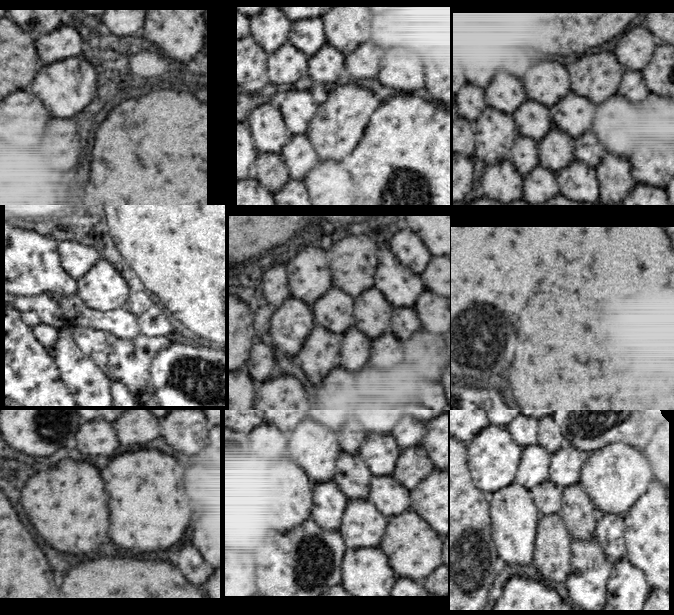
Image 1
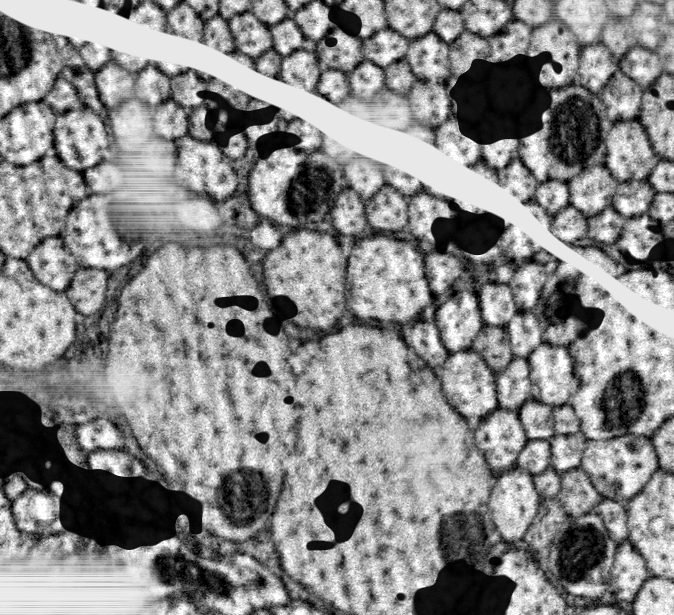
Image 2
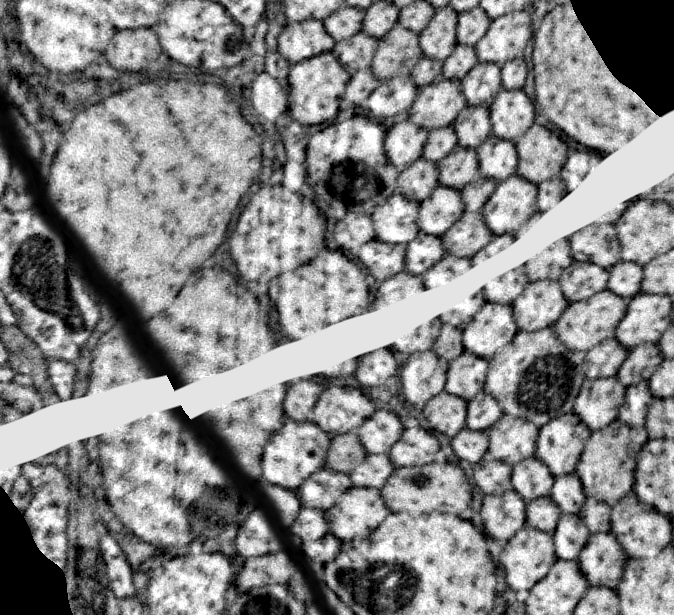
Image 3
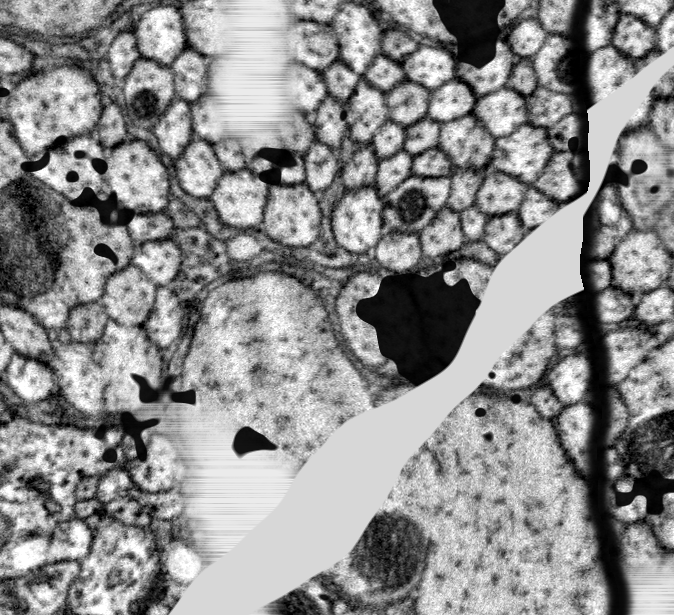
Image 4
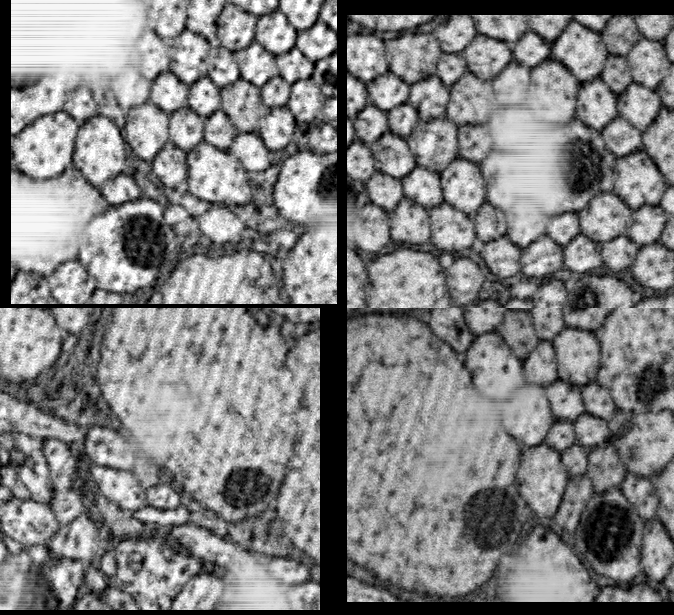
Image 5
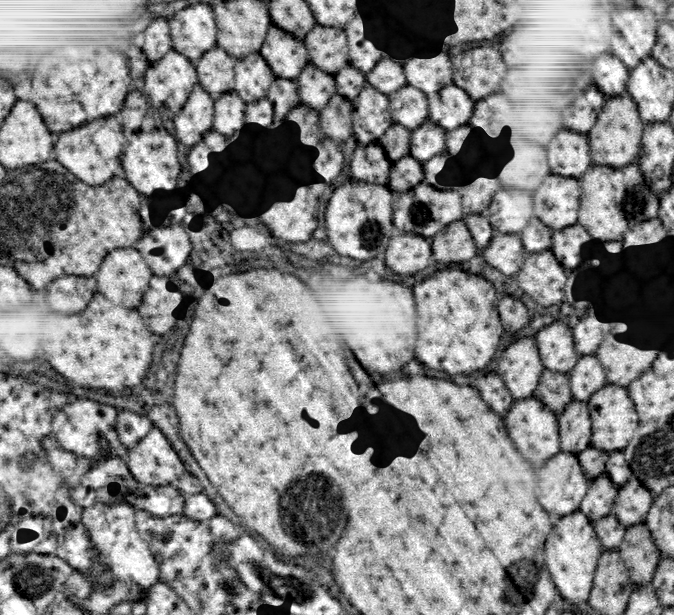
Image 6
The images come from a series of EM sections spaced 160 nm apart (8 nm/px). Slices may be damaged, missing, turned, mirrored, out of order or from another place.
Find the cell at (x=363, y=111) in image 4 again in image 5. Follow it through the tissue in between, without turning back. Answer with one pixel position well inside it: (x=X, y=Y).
(x=306, y=99)

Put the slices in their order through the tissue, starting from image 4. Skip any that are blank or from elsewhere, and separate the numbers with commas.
4, 6, 1, 3, 2, 5

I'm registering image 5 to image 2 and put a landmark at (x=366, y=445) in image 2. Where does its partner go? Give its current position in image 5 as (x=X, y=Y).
(x=396, y=436)

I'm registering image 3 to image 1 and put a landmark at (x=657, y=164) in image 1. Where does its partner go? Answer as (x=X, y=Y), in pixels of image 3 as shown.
(x=496, y=286)

